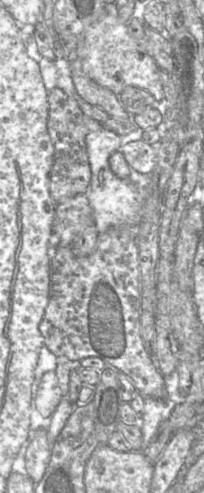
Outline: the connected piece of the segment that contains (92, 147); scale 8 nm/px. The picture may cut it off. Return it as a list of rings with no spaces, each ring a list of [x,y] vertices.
[[[85,114],[84,119],[89,131],[86,136],[86,148],[91,168],[91,180],[86,195],[93,209],[97,231],[103,233],[112,227],[137,225],[148,195],[148,185],[137,185],[129,177],[119,178],[113,173],[109,158],[112,153],[120,150],[124,138]]]

